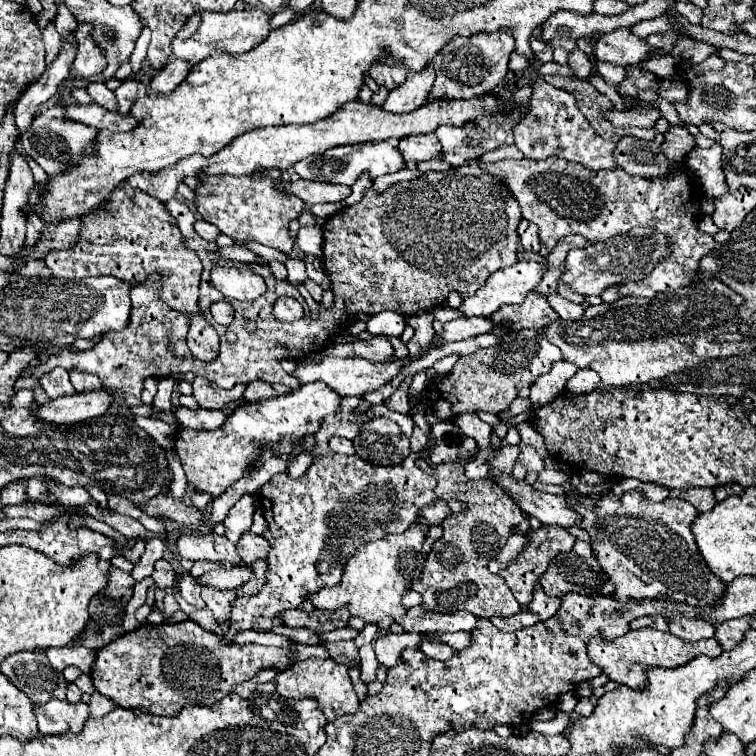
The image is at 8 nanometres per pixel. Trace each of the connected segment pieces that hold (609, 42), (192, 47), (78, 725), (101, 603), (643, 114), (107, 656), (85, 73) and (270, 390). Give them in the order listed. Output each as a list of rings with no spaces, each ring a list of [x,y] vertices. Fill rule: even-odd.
[[[620,28],[608,34],[602,34],[594,44],[596,60],[612,62],[618,66],[636,66],[646,60],[648,44],[636,38],[628,28]]]
[[[262,8],[232,10],[232,12],[196,12],[188,18],[186,26],[172,40],[172,54],[168,62],[178,58],[178,60],[186,60],[190,66],[196,66],[198,62],[208,58],[212,50],[220,50],[232,56],[244,54],[266,38],[266,34],[270,32],[268,20],[270,20],[270,12]]]
[[[52,700],[36,708],[36,718],[40,732],[44,736],[60,736],[60,734],[80,734],[84,722],[88,720],[88,704],[78,702],[70,704],[68,700]]]
[[[112,566],[108,572],[108,586],[90,600],[88,606],[90,618],[96,620],[98,624],[120,626],[126,612],[126,604],[132,598],[132,588],[134,588],[132,576]]]
[[[640,106],[640,108],[632,108],[626,112],[618,112],[618,110],[606,110],[604,112],[604,120],[614,124],[614,126],[622,126],[622,128],[650,128],[654,126],[654,122],[660,118],[660,112],[656,108],[650,106]]]
[[[186,620],[180,624],[162,622],[158,626],[142,624],[140,628],[122,634],[120,638],[116,638],[116,642],[110,642],[102,650],[98,650],[90,676],[92,676],[94,688],[102,696],[110,698],[116,706],[120,706],[120,708],[144,706],[154,716],[172,718],[184,706],[216,704],[234,686],[250,680],[264,668],[274,668],[276,672],[288,670],[292,666],[292,660],[290,660],[292,654],[294,652],[288,648],[266,648],[266,646],[258,646],[258,644],[222,644],[218,634],[202,630],[192,620]]]
[[[78,26],[76,30],[76,38],[78,38],[78,54],[76,54],[76,62],[72,64],[70,76],[82,76],[82,78],[92,78],[96,74],[100,74],[106,66],[104,62],[104,54],[100,54],[100,48],[92,42],[90,36],[90,26]]]
[[[252,380],[248,382],[246,386],[246,392],[244,392],[244,400],[252,402],[256,398],[272,398],[272,396],[278,396],[278,388],[274,384],[266,384],[264,380]]]

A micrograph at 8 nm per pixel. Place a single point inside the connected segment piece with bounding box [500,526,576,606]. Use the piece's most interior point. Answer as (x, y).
(546, 542)

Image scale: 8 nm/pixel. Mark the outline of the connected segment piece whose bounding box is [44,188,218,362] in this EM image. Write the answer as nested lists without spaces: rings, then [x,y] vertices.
[[[122,188],[112,192],[110,214],[108,218],[100,218],[96,214],[84,216],[80,242],[70,250],[52,250],[44,258],[46,266],[52,270],[56,278],[64,280],[82,280],[88,276],[116,276],[120,280],[128,280],[132,284],[140,284],[146,276],[158,272],[162,274],[162,300],[174,310],[192,314],[190,330],[188,330],[188,348],[190,352],[202,360],[212,362],[218,356],[218,334],[216,330],[200,316],[198,310],[198,284],[200,284],[201,261],[182,244],[180,230],[176,226],[174,216],[166,210],[164,202],[136,190],[134,200],[128,200]]]

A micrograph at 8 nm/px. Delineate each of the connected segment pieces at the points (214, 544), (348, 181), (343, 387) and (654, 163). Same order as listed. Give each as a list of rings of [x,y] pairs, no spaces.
[[[214,532],[202,536],[180,536],[178,554],[188,560],[212,560],[242,566],[242,558],[236,554],[236,546],[226,536],[218,536]]]
[[[366,142],[366,144],[336,146],[336,148],[326,150],[320,156],[308,156],[292,166],[292,170],[304,180],[318,180],[318,182],[346,184],[346,186],[352,186],[364,170],[370,170],[372,178],[376,178],[382,174],[398,172],[400,168],[404,168],[404,160],[402,160],[398,148],[394,146],[394,142]]]
[[[324,356],[320,360],[320,364],[314,364],[314,366],[302,366],[302,364],[298,364],[296,370],[294,370],[294,376],[302,384],[322,380],[328,388],[336,390],[336,394],[340,394],[340,396],[362,396],[362,394],[368,394],[368,392],[372,392],[372,390],[388,384],[394,376],[398,376],[400,368],[408,366],[410,362],[412,362],[412,356],[406,356],[406,358],[392,356],[386,362],[372,362],[368,358],[336,358],[336,356]]]
[[[624,136],[614,150],[616,164],[630,176],[656,178],[668,174],[668,160],[654,142],[646,142],[634,136]]]

